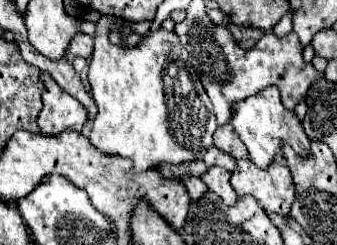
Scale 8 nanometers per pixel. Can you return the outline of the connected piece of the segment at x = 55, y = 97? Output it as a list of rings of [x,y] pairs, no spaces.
[[[43,72],[41,78],[45,82],[43,108],[41,108],[39,120],[37,120],[41,132],[59,134],[67,128],[81,132],[85,126],[85,120],[87,120],[85,106],[77,98],[65,94],[65,90],[61,86],[57,86],[55,80],[47,72]]]

